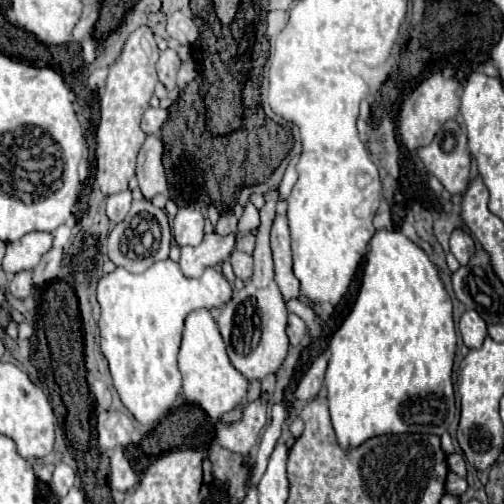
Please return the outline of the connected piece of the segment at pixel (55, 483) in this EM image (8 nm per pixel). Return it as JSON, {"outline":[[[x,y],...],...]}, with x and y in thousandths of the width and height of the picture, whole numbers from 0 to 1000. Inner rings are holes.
{"outline":[[[117,919],[109,927],[109,935],[105,935],[105,950],[101,950],[97,966],[105,970],[109,982],[129,986],[137,966],[145,966],[145,962],[149,962],[149,938],[145,938],[145,931],[137,923],[129,923],[129,919]]]}

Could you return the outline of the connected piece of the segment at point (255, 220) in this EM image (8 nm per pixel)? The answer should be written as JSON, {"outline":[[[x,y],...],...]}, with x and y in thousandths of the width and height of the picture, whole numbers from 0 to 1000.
{"outline":[[[494,403],[494,407],[486,411],[486,423],[482,423],[478,438],[474,438],[474,458],[478,458],[478,462],[482,462],[482,458],[502,458],[502,454],[510,454],[510,450],[514,450],[514,419],[506,415],[502,403]]]}

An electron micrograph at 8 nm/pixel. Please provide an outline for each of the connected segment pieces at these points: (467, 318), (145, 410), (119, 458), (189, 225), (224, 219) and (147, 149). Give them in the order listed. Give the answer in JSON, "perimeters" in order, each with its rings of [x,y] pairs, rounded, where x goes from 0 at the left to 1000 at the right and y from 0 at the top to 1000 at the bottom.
{"perimeters":[[[[923,617],[915,637],[911,637],[911,657],[919,669],[919,681],[931,692],[946,692],[954,688],[958,673],[966,669],[966,645],[962,637],[946,625],[946,617]]],[[[339,514],[308,522],[280,546],[232,530],[224,542],[196,554],[200,696],[216,716],[224,764],[244,804],[276,839],[319,835],[359,776],[351,700],[367,625],[387,613],[438,609],[458,589],[462,569],[435,538],[415,530],[399,550],[371,554],[359,546],[355,522]]],[[[240,891],[220,899],[220,970],[256,974],[272,958],[272,942],[260,931],[252,907]]],[[[359,411],[343,435],[339,458],[347,478],[363,486],[391,486],[403,474],[403,423],[379,411]]],[[[454,423],[454,427],[438,427],[435,431],[435,442],[431,442],[431,450],[427,450],[427,462],[431,466],[454,466],[454,462],[470,462],[470,431],[462,427],[462,423]]],[[[292,268],[276,308],[272,308],[272,355],[276,355],[276,371],[288,387],[288,395],[300,395],[312,383],[331,383],[335,367],[331,367],[331,351],[327,351],[327,331],[319,323],[323,315],[323,284],[315,268]]]]}

